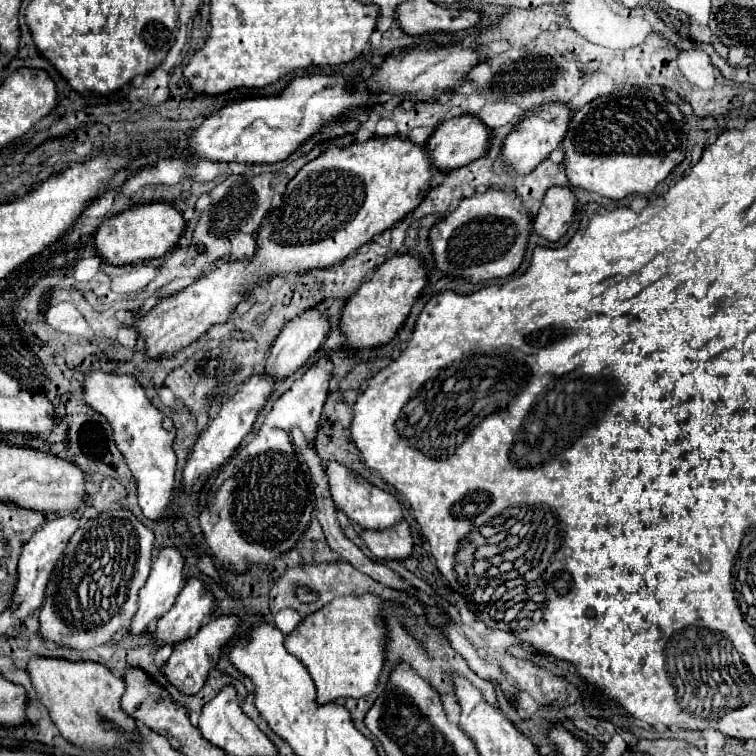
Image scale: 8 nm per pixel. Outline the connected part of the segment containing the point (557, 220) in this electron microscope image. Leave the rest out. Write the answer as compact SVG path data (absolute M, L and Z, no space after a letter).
M568 186L548 188L544 202L534 218L534 232L548 240L562 238L576 216L576 198Z

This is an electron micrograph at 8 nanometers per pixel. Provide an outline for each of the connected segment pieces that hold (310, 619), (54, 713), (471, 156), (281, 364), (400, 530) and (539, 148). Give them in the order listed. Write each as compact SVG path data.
M366 594L366 596L334 598L318 612L304 616L302 622L296 626L296 630L286 636L284 646L310 672L310 676L316 684L316 704L328 704L340 696L362 698L376 688L378 678L380 678L380 670L384 664L384 642L386 642L386 626L382 622L380 600L372 594Z
M34 656L28 664L28 674L40 702L48 708L52 722L70 744L88 750L132 748L136 740L136 734L132 732L138 732L138 724L120 708L120 698L126 690L124 680L114 676L106 666L98 662L66 662Z
M462 114L442 122L426 146L434 168L450 172L484 156L488 144L490 128L480 118Z
M310 308L310 310L294 316L292 320L288 320L284 324L280 336L276 338L276 342L272 346L272 352L266 360L266 372L272 372L276 376L276 380L284 380L284 378L292 376L298 368L302 368L306 364L306 360L312 354L316 354L322 348L328 332L330 332L328 312L318 312L316 308Z
M404 520L386 530L360 530L360 538L376 558L402 560L412 552L412 536Z
M552 102L546 106L536 108L536 114L526 116L504 140L502 146L502 164L518 174L528 174L532 172L542 160L546 160L550 156L552 150L556 150L560 146L560 142L564 140L566 132L568 132L568 124L572 120L572 110L564 104L564 102Z

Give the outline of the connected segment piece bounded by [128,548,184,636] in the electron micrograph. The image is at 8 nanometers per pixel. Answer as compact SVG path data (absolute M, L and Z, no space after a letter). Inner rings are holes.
M162 548L158 552L158 558L152 562L148 582L140 590L138 612L128 628L130 636L146 632L154 620L162 618L174 606L180 590L184 588L182 568L184 560L176 548Z

